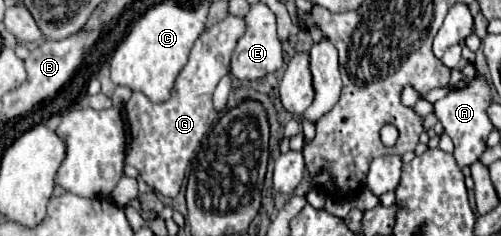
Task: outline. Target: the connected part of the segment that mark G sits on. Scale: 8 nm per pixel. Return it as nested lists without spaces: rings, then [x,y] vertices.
[[[229,16],[227,20],[205,30],[195,40],[189,62],[177,76],[171,100],[155,104],[147,96],[135,92],[125,106],[131,132],[131,146],[125,164],[137,168],[140,177],[161,196],[175,198],[179,194],[183,178],[196,157],[201,140],[219,118],[211,96],[219,80],[229,72],[229,60],[237,40],[243,36],[243,30],[245,22],[237,16]]]

